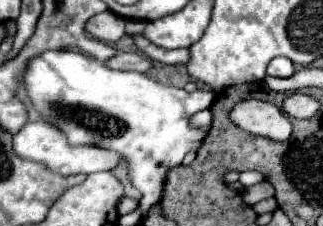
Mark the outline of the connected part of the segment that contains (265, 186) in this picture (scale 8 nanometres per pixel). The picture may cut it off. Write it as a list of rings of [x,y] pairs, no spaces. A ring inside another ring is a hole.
[[[263,181],[263,183],[259,183],[259,185],[253,185],[253,187],[249,187],[249,189],[245,189],[243,193],[241,193],[241,197],[243,197],[243,201],[247,203],[247,205],[255,205],[257,201],[261,201],[261,199],[267,199],[267,197],[273,197],[273,185],[271,183],[267,183],[267,181]]]

